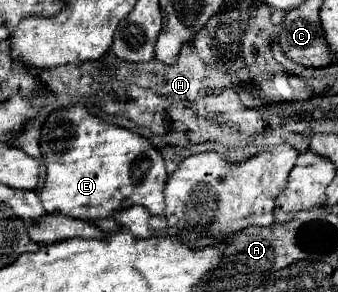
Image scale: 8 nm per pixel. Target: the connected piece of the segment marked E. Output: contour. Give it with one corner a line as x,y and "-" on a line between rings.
86,105
56,109
46,117
42,123
40,153
46,165
46,179
40,189
46,213
102,219
132,205
142,205
154,215
162,215
166,209
162,191
168,173
160,149
130,129
102,125

